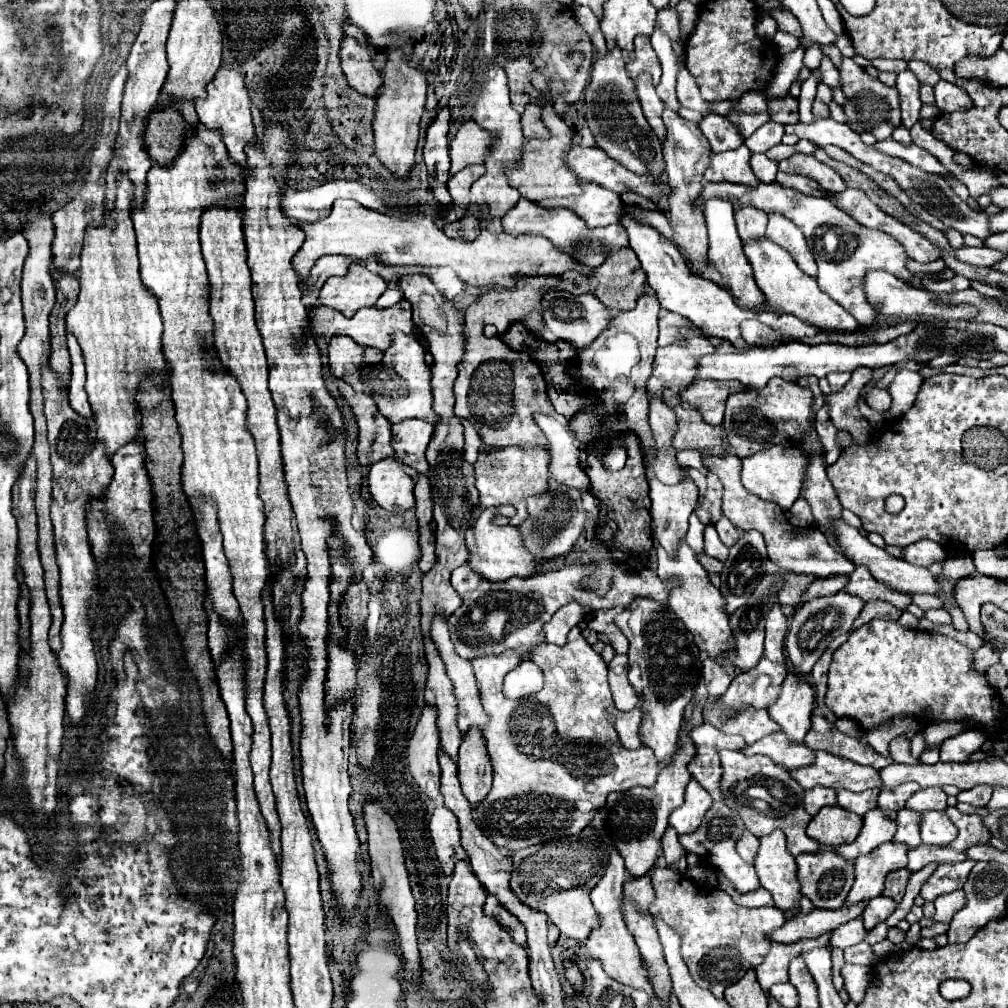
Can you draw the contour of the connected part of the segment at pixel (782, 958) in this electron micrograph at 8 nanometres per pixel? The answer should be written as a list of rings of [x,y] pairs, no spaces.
[[[828,932],[820,938],[814,938],[814,940],[798,940],[788,946],[772,942],[772,948],[766,954],[764,962],[760,966],[756,966],[756,978],[758,978],[760,986],[768,992],[770,986],[774,986],[778,982],[788,982],[790,960],[804,954],[804,950],[814,950],[816,946],[828,946],[830,936],[832,936],[832,932]]]

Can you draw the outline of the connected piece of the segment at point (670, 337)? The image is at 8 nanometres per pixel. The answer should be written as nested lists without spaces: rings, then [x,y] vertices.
[[[660,310],[660,336],[658,336],[658,346],[668,346],[680,338],[680,326],[690,326],[690,330],[696,330],[686,318],[680,318],[674,312]]]

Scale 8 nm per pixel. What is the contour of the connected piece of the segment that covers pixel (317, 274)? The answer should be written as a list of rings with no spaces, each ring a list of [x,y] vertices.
[[[324,256],[316,262],[316,266],[310,272],[310,278],[306,282],[302,282],[302,290],[308,292],[318,292],[320,286],[330,278],[330,276],[344,276],[348,272],[348,266],[352,262],[378,262],[378,258],[366,258],[366,260],[358,260],[358,258],[348,258],[348,256]]]

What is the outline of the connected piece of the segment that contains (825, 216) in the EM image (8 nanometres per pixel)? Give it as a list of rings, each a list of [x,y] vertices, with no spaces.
[[[706,182],[700,198],[696,200],[696,206],[704,204],[704,198],[728,198],[736,206],[756,206],[758,210],[764,210],[766,214],[784,214],[788,220],[792,220],[804,234],[816,264],[820,268],[818,274],[818,284],[820,288],[834,298],[840,306],[844,306],[860,326],[868,326],[868,322],[876,322],[878,314],[876,308],[864,298],[864,274],[872,270],[886,270],[900,278],[902,282],[910,280],[910,272],[906,268],[906,252],[904,246],[900,246],[892,236],[880,232],[880,230],[870,230],[862,224],[858,224],[854,218],[850,218],[846,212],[838,210],[828,198],[814,198],[814,196],[804,196],[796,190],[788,190],[776,182],[764,184],[760,182],[758,188],[742,186],[742,184],[732,184],[732,182]]]

